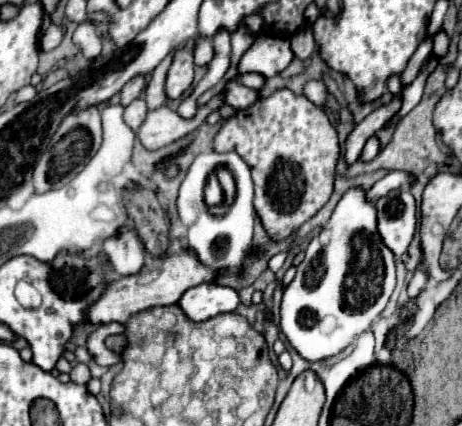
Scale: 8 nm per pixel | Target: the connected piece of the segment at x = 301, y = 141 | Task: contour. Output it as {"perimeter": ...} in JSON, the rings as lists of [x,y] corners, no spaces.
{"perimeter":[[[277,90],[269,98],[259,98],[253,106],[237,110],[225,124],[219,128],[213,140],[215,152],[237,152],[251,168],[255,184],[255,212],[261,218],[261,224],[267,236],[273,242],[289,238],[301,224],[305,224],[317,210],[329,200],[335,180],[335,164],[339,160],[339,142],[337,132],[329,124],[325,112],[309,102],[305,96],[297,96],[291,90]]]}

